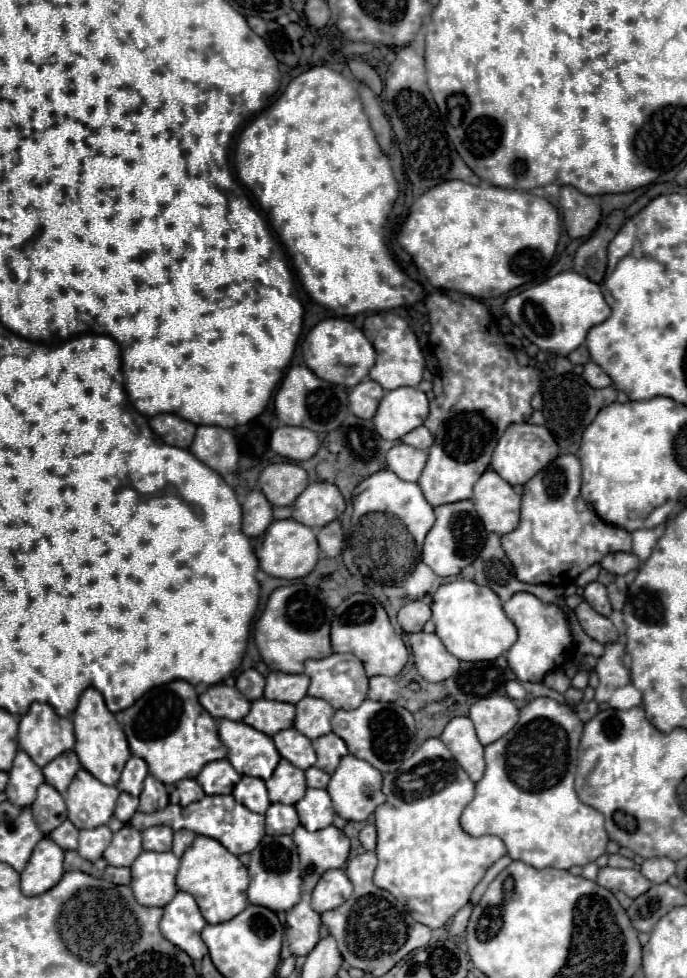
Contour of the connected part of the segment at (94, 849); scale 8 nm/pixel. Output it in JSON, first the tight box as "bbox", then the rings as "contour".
{"bbox":[78,826,112,860],"contour":[[[98,826],[92,830],[80,830],[78,854],[86,860],[98,860],[112,840],[112,830],[108,826]]]}

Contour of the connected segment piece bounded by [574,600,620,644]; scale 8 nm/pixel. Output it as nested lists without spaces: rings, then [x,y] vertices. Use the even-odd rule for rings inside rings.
[[[584,600],[574,608],[574,614],[580,622],[580,626],[584,628],[584,632],[594,638],[596,642],[602,642],[602,644],[608,644],[608,642],[614,642],[618,640],[618,628],[610,622],[610,618],[606,616],[600,616],[598,612],[594,612],[590,608],[590,604],[586,604]]]

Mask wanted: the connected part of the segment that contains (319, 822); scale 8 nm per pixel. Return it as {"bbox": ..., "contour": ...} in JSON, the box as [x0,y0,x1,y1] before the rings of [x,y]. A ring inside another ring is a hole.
{"bbox":[296,788,334,832],"contour":[[[308,788],[304,798],[296,804],[296,810],[298,810],[302,826],[310,832],[322,830],[322,828],[330,826],[334,820],[332,802],[330,802],[330,796],[326,790]]]}

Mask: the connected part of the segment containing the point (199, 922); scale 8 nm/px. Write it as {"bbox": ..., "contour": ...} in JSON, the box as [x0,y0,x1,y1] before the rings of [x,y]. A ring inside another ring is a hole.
{"bbox":[160,892,208,960],"contour":[[[178,892],[170,904],[164,906],[160,930],[166,940],[184,950],[192,960],[202,960],[208,954],[206,944],[200,938],[206,920],[202,918],[194,896]]]}

